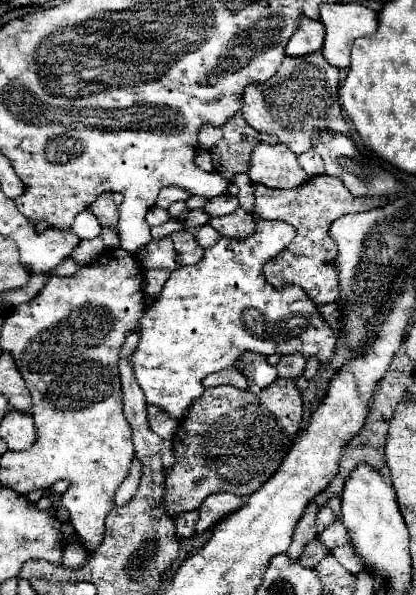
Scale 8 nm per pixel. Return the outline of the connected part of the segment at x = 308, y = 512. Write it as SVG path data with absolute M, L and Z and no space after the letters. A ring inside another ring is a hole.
M310 502L308 508L304 510L300 522L296 524L296 530L294 530L294 538L292 538L292 544L286 552L286 556L294 562L298 560L300 554L294 554L294 552L302 552L304 546L316 538L316 528L314 528L314 520L316 520L316 514L318 514L318 504L316 502Z

